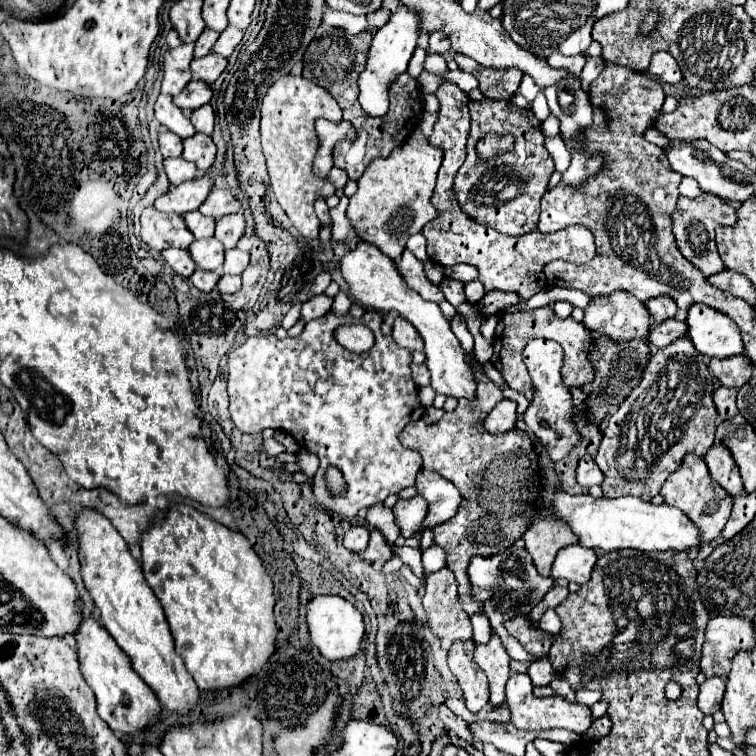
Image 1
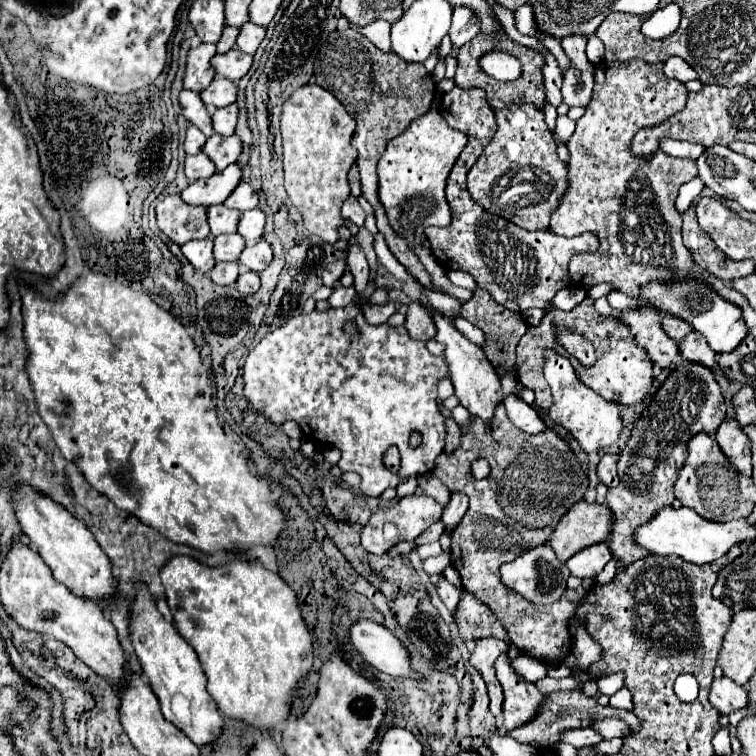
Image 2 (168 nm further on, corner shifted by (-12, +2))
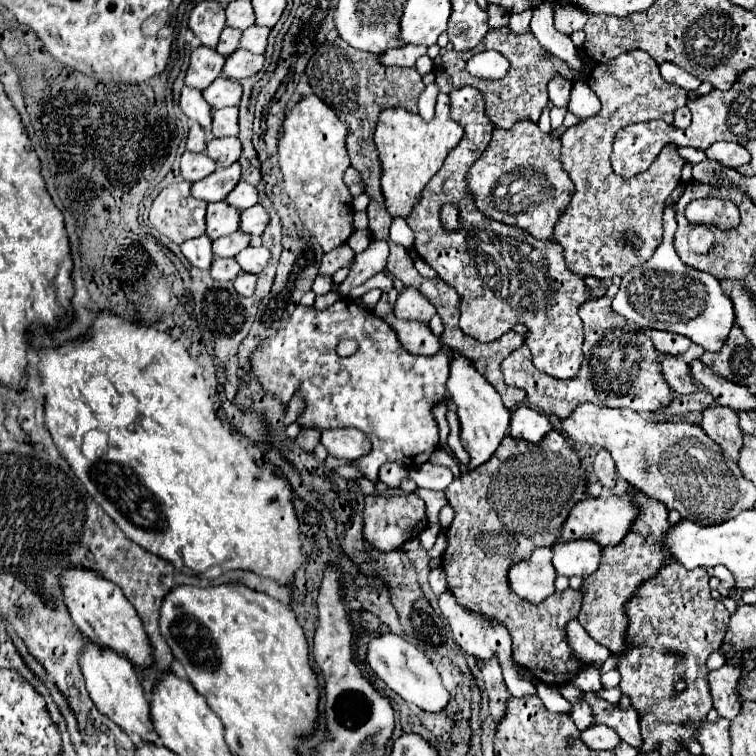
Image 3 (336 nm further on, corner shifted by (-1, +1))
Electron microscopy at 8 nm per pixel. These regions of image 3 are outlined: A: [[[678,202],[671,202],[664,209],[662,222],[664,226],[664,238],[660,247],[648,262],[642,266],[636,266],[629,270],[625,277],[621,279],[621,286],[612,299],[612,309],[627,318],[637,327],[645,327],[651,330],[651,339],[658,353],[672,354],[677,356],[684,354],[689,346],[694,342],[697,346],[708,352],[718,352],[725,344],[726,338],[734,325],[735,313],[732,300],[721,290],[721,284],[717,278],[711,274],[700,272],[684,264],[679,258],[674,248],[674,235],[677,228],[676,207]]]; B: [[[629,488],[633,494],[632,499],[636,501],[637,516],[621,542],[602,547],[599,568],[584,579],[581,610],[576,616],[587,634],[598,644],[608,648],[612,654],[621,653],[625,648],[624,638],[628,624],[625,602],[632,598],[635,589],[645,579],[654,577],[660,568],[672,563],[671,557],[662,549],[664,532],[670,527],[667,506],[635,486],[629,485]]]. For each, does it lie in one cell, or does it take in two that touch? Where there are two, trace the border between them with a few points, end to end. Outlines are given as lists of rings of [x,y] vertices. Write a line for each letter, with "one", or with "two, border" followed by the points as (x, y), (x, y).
A: two, border (650, 329), (656, 328), (681, 333), (692, 342)
B: one

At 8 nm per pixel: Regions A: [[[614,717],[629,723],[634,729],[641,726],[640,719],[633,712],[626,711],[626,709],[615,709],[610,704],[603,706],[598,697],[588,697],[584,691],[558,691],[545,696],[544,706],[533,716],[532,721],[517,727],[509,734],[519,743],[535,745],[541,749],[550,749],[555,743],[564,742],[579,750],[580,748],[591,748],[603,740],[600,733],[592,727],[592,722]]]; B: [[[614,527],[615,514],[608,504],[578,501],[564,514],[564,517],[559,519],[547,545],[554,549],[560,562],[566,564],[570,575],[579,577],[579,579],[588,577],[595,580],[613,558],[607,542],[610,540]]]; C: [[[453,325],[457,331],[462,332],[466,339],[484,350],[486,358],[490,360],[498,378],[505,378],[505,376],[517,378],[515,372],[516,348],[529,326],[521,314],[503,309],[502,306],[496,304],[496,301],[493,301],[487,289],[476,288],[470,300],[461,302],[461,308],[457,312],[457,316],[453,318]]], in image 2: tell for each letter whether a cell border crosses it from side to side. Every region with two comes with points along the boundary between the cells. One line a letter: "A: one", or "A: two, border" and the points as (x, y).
A: two, border (591, 726), (569, 728), (560, 736), (561, 741)
B: two, border (606, 542), (596, 542), (590, 546), (585, 546), (564, 563)
C: two, border (457, 316), (466, 318), (483, 333), (484, 342), (481, 345), (482, 347)

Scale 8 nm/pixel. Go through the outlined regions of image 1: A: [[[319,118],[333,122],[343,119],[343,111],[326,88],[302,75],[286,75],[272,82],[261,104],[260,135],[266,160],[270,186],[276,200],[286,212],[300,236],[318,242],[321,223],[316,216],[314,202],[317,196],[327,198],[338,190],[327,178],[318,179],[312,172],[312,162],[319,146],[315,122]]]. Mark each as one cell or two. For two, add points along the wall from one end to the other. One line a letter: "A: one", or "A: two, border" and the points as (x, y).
A: one

